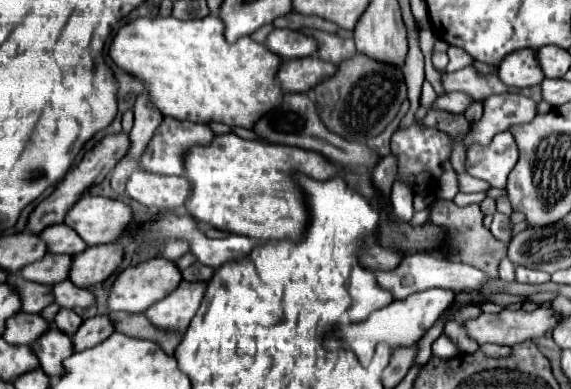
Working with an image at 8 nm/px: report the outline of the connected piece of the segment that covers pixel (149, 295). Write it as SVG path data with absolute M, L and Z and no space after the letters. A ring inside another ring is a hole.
M156 257L156 259L150 259L150 261L138 263L134 267L124 269L116 277L116 281L114 281L112 289L110 289L110 299L108 299L110 309L112 311L128 311L128 313L144 313L150 305L158 303L168 293L172 293L178 287L180 281L182 281L182 273L174 265L174 261Z

